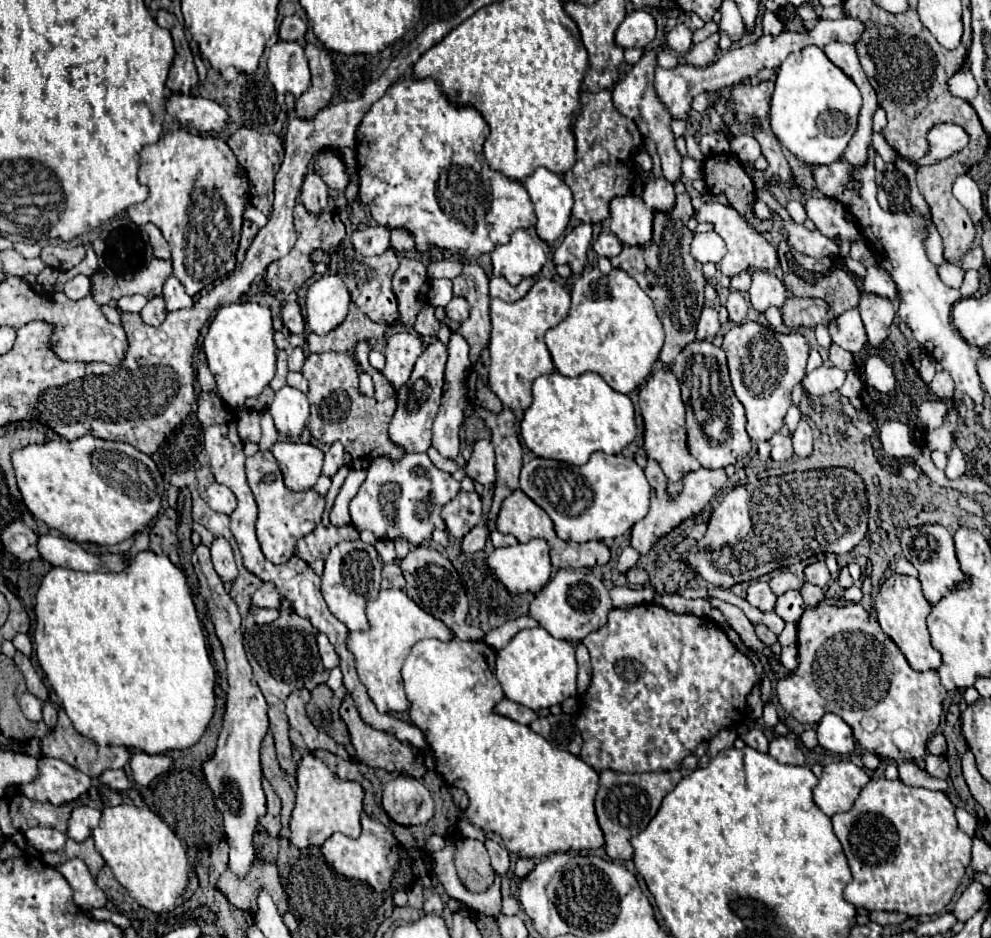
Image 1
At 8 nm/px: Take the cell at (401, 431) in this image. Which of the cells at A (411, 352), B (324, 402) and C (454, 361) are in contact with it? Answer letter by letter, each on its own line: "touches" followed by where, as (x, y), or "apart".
A: touches (412, 368)
B: touches (388, 427)
C: touches (441, 395)

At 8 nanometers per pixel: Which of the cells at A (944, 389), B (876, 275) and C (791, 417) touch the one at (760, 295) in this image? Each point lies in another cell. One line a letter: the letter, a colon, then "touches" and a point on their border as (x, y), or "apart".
A: apart
B: apart
C: apart

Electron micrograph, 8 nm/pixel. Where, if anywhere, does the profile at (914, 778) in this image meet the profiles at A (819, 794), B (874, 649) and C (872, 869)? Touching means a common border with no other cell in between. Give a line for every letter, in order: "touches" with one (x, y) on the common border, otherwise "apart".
A: apart
B: touches (906, 761)
C: touches (921, 786)

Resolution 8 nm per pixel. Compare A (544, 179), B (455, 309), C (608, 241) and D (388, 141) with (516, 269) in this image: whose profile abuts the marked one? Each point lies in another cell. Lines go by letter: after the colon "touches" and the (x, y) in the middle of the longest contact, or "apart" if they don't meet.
A: touches (538, 239)
B: apart
C: apart
D: touches (510, 237)

